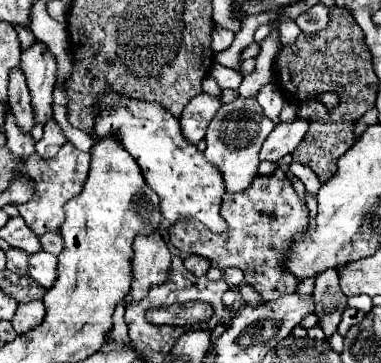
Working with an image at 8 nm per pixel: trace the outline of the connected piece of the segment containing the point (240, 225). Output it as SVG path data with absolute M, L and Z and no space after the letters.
M280 168L268 176L256 176L250 184L250 190L244 190L244 194L222 196L220 214L228 222L226 232L212 234L200 222L176 222L168 230L172 246L186 254L208 258L220 270L240 268L244 272L246 284L252 286L264 302L296 292L296 280L288 272L282 272L278 260L286 254L294 234L308 228L310 212L296 194L288 176Z

